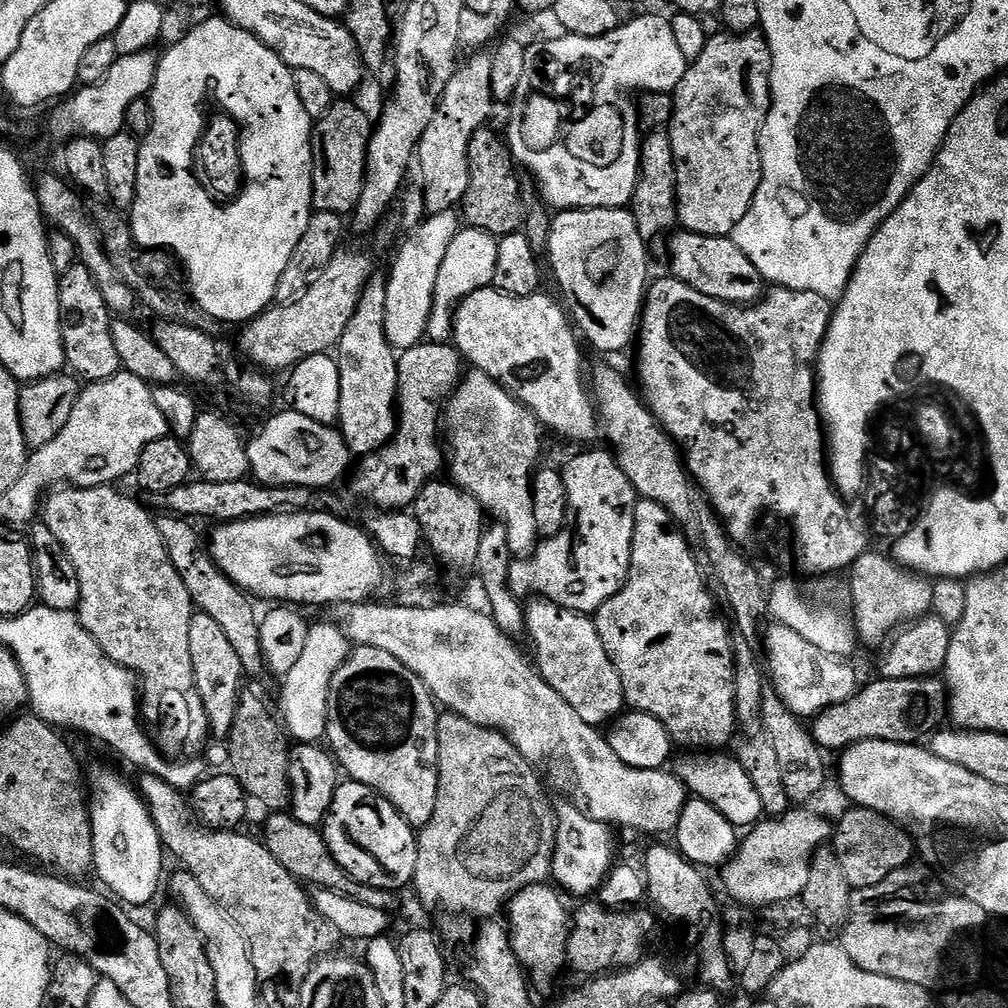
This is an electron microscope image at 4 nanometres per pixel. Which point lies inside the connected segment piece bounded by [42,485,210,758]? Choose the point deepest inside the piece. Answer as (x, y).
(132, 603)

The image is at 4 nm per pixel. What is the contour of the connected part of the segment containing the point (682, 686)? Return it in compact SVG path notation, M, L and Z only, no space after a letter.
M637 499L634 510L634 542L632 543L632 553L630 554L630 570L626 582L610 599L594 613L598 638L602 638L602 646L606 646L606 654L616 663L618 674L622 678L622 690L624 691L624 702L629 709L637 712L645 712L653 715L654 718L662 722L666 728L673 745L686 748L684 750L720 750L723 744L733 743L732 735L738 732L738 721L736 718L736 663L732 661L732 638L730 628L724 625L724 620L716 616L716 604L712 601L712 592L708 589L708 584L704 581L704 576L700 573L700 564L696 561L696 556L692 553L692 548L688 545L688 540L684 536L672 515L658 502Z

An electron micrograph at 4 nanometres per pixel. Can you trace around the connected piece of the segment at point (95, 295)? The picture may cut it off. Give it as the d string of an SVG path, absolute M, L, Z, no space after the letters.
M77 262L65 273L60 274L58 279L60 329L67 367L77 377L88 382L114 378L114 374L122 371L112 333L114 313L106 306L106 298L102 298L102 290L98 290L98 282L94 282L94 274L90 274L90 270L86 270L84 264Z

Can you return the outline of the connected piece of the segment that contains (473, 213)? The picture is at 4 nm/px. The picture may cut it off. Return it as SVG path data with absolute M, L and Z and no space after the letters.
M492 126L480 128L470 142L470 158L472 170L470 186L462 205L463 223L469 228L489 232L497 238L521 231L530 204L529 201L524 201L524 184L519 176L521 173L516 161L512 159L507 139L501 133L499 136Z

